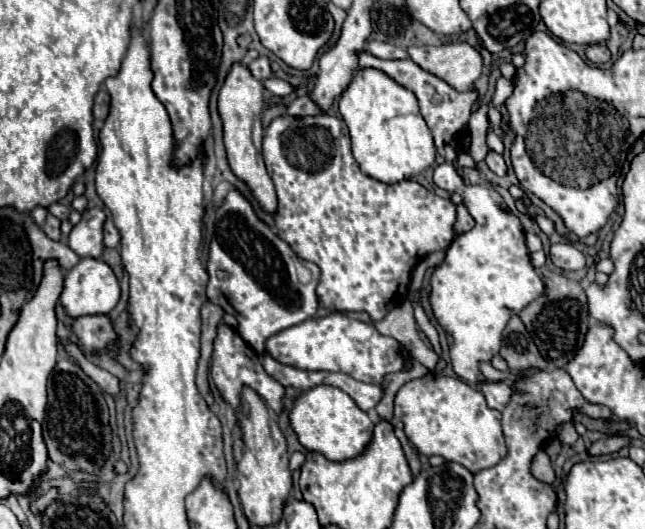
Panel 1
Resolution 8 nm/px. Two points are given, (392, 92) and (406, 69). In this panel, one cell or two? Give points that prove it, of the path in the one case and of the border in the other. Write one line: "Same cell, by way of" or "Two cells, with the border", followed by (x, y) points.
Two cells, with the border (360, 69), (374, 68), (375, 70), (380, 70), (397, 82), (397, 84), (413, 92), (417, 97), (421, 116), (431, 131)

